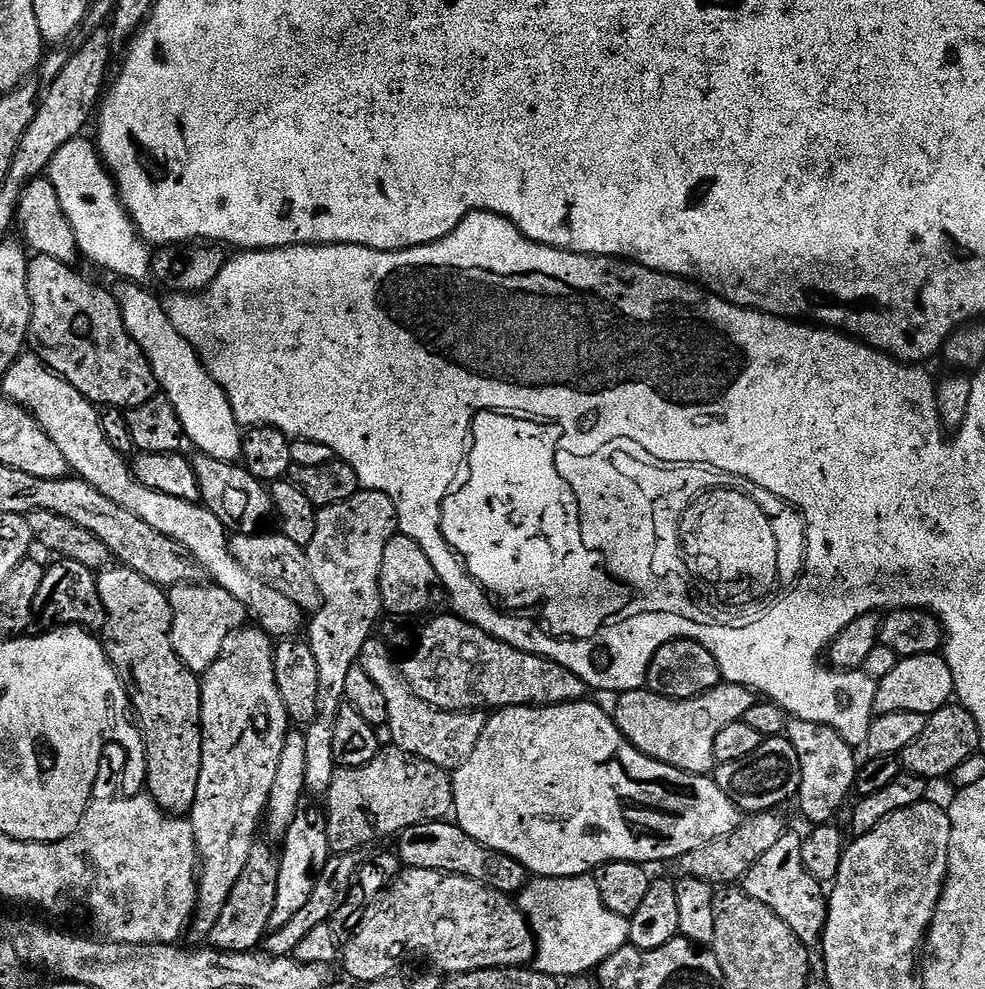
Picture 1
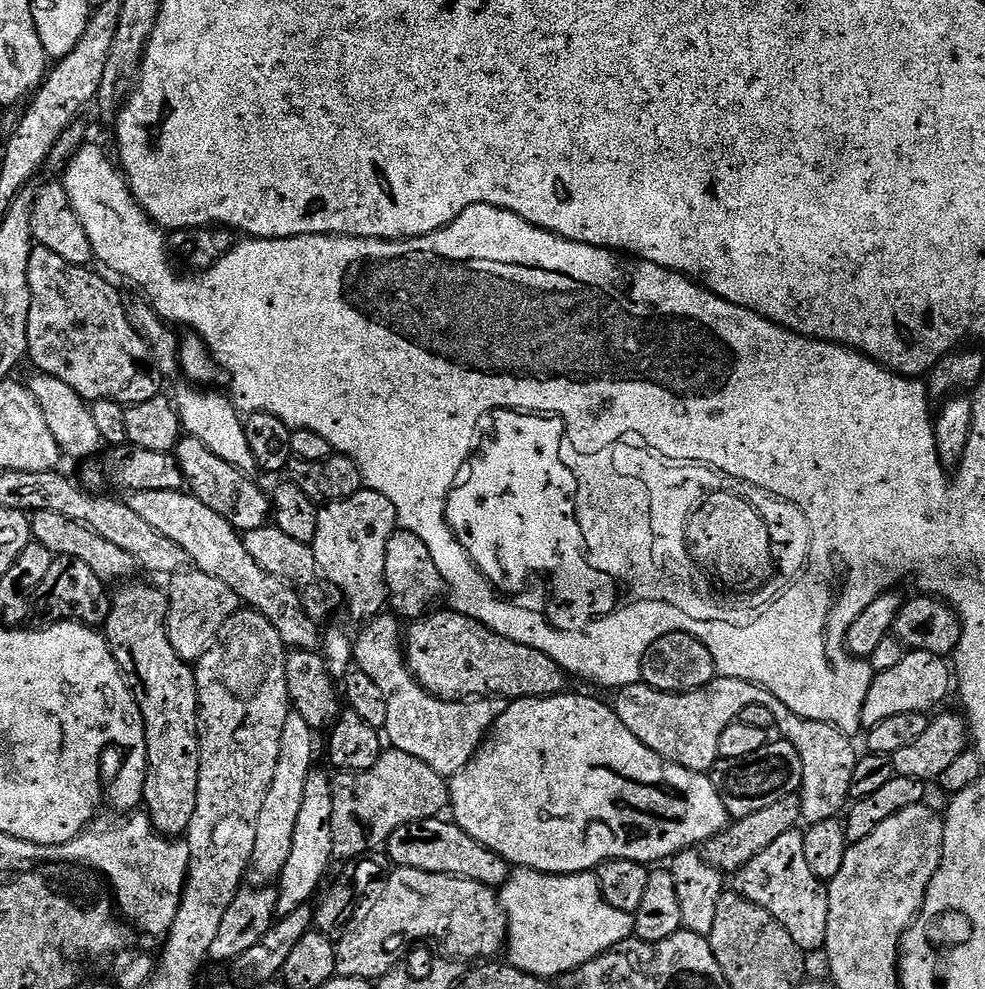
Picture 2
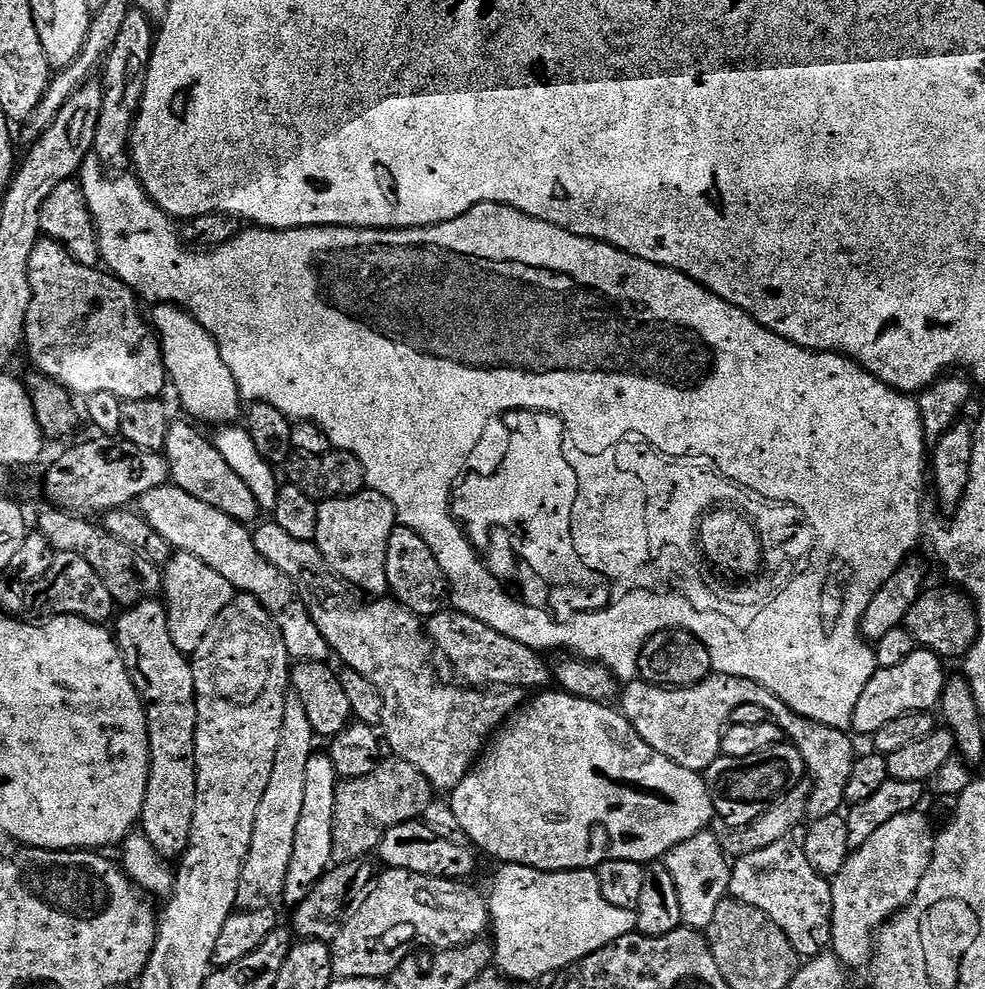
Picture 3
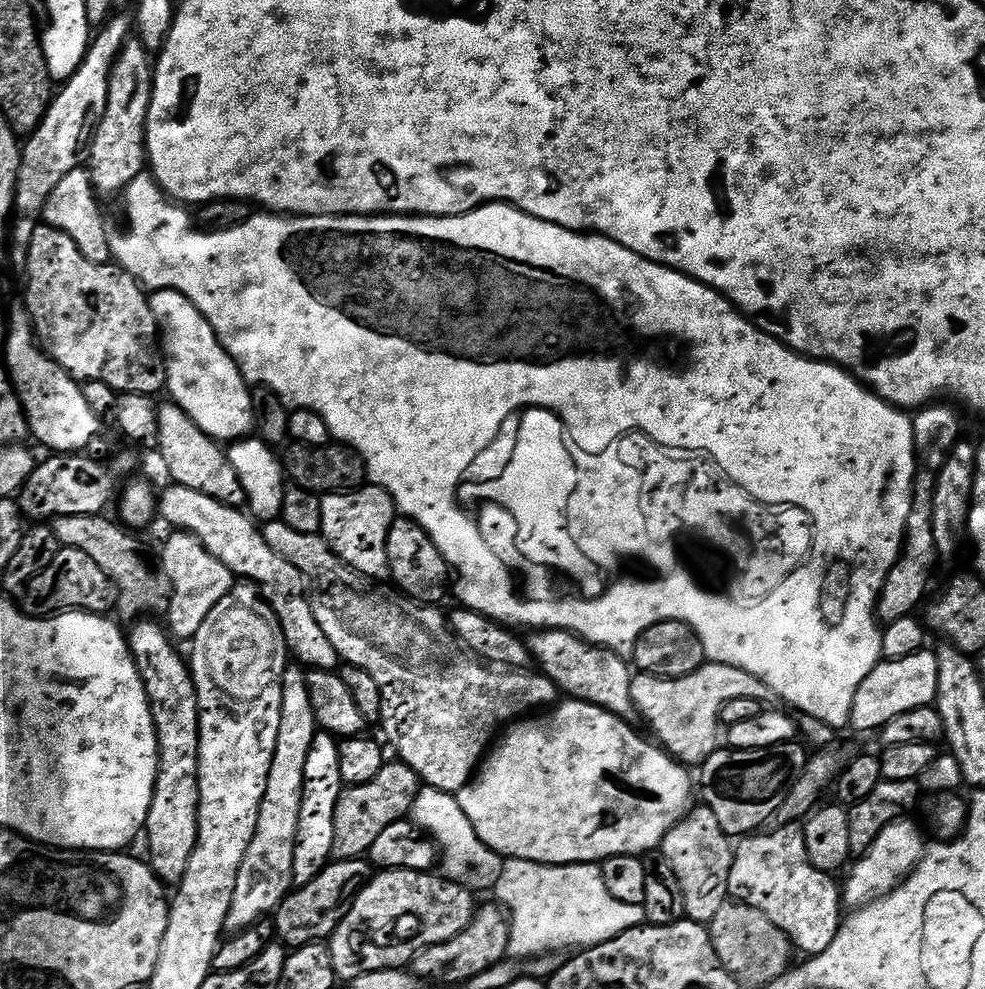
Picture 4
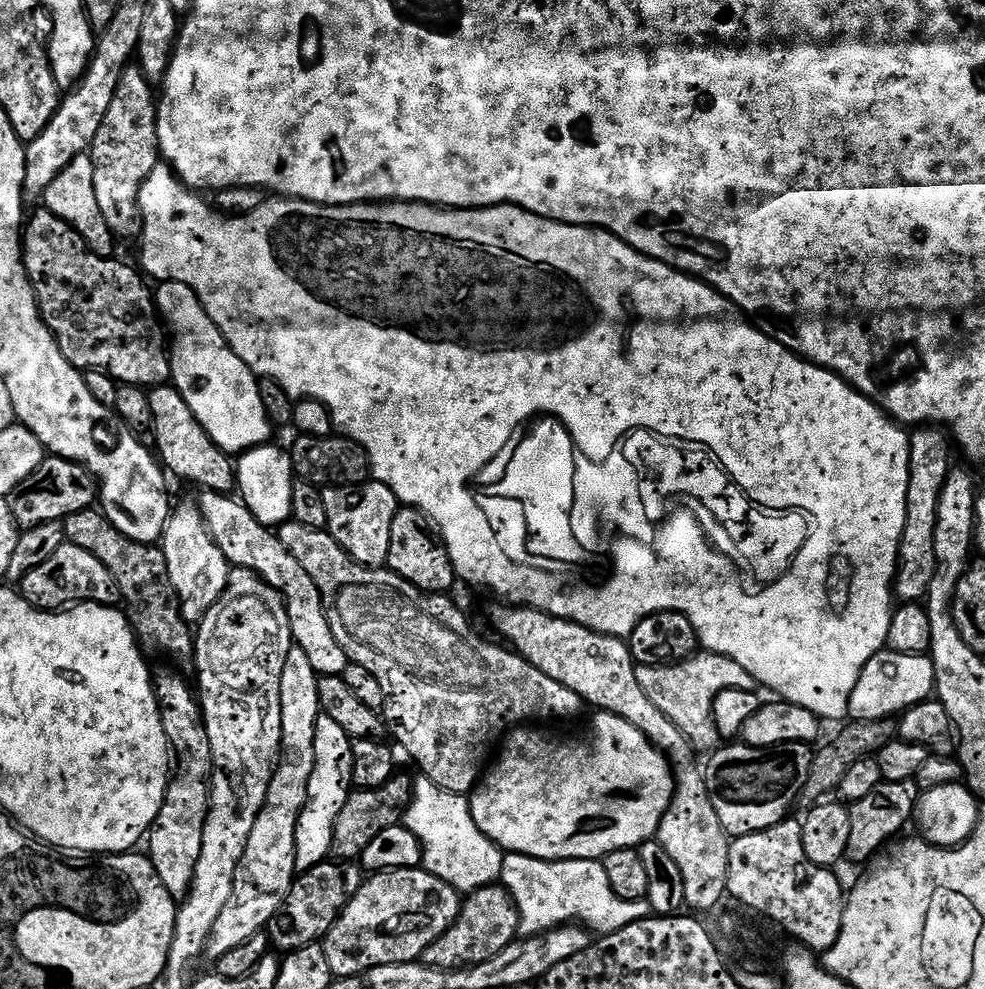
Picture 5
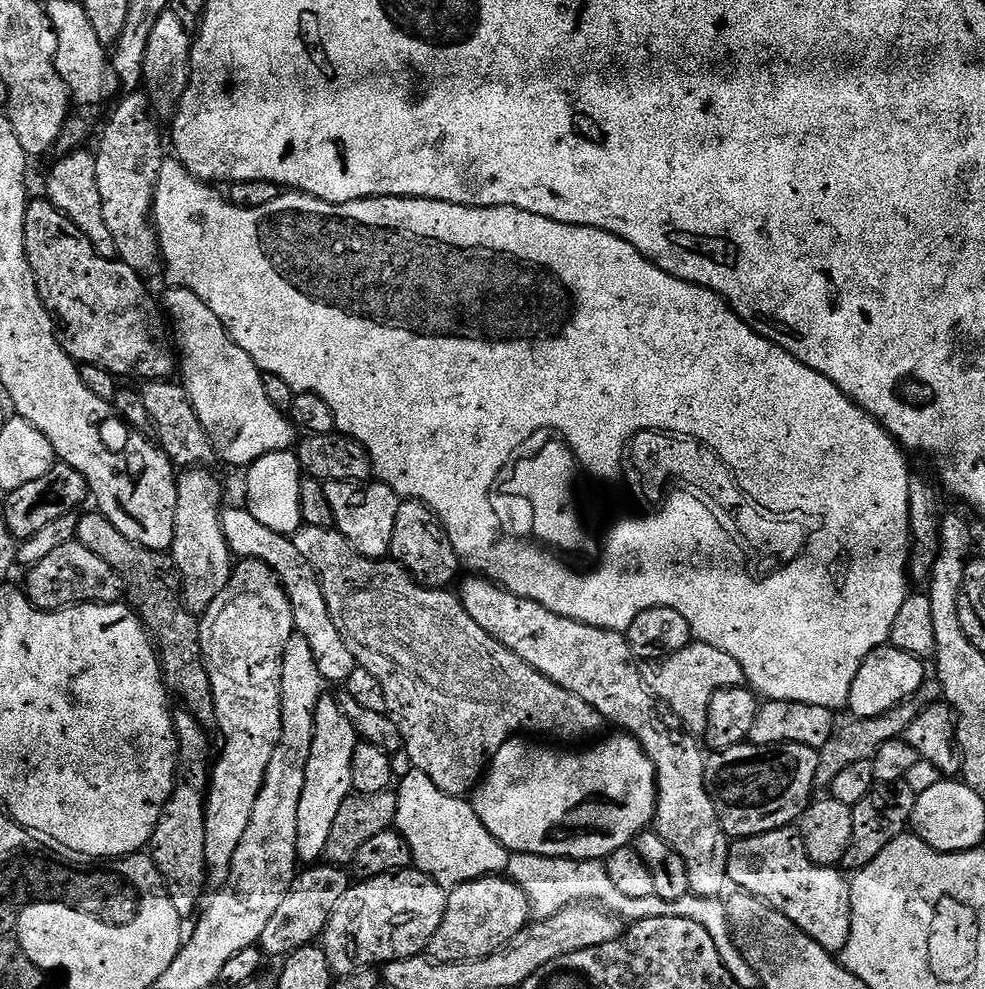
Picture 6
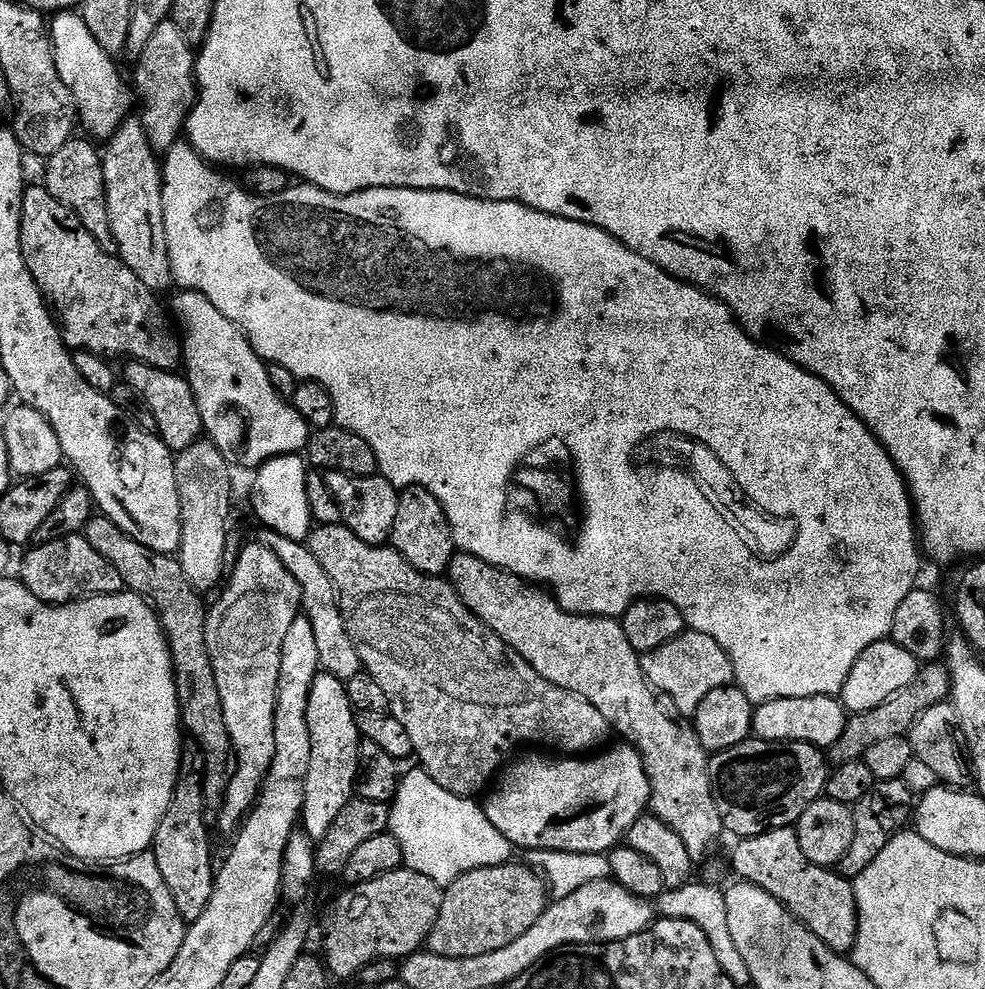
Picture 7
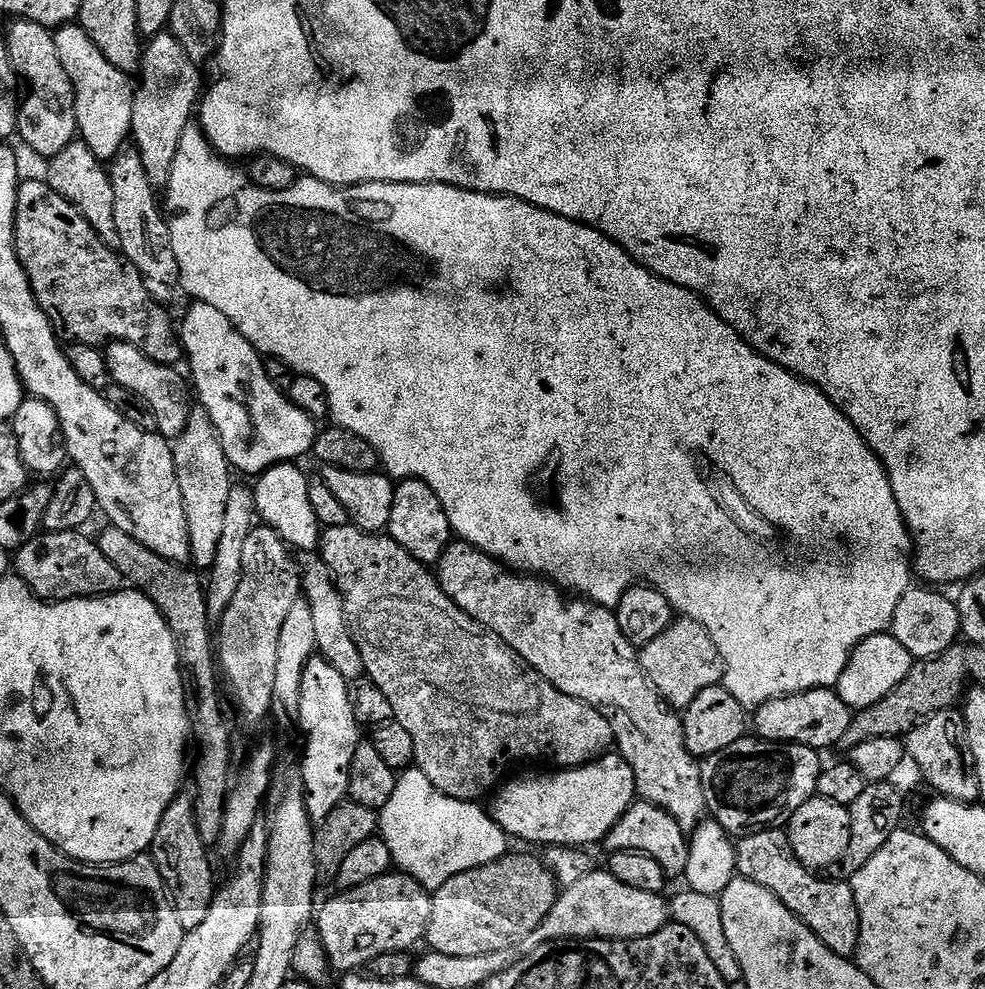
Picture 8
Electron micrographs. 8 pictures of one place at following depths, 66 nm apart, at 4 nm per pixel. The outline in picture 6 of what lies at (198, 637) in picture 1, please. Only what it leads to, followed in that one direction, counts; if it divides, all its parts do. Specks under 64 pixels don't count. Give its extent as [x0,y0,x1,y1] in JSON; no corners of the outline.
[170,466,234,614]

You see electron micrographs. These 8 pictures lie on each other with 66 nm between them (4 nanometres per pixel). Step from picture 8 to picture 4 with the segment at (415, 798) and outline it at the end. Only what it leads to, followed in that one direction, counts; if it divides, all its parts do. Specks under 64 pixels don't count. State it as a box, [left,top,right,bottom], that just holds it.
[411,785,503,891]

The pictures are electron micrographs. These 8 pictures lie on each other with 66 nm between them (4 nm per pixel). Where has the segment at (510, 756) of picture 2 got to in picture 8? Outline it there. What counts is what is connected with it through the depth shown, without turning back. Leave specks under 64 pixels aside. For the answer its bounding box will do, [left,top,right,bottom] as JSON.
[490,754,638,849]

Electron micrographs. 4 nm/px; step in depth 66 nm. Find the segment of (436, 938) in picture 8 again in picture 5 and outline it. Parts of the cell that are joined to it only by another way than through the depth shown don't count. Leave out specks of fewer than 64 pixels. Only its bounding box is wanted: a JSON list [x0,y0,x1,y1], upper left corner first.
[423,886,519,972]

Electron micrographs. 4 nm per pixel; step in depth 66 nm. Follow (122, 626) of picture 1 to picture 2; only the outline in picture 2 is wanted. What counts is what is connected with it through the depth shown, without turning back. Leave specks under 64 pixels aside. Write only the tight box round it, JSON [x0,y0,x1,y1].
[102,582,200,838]

